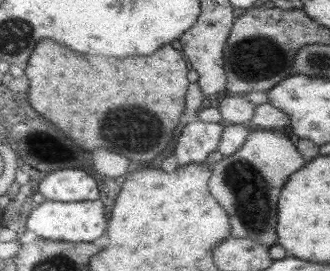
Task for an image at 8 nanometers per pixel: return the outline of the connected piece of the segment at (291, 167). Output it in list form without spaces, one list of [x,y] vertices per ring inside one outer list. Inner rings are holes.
[[[254,129],[248,143],[236,155],[225,156],[216,164],[211,190],[231,213],[233,235],[252,238],[270,247],[278,244],[282,191],[290,177],[306,165],[308,161],[302,157],[298,144],[276,129]]]

